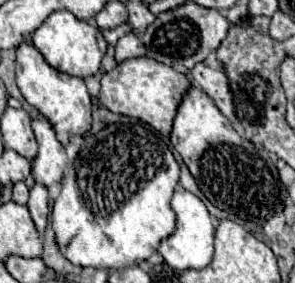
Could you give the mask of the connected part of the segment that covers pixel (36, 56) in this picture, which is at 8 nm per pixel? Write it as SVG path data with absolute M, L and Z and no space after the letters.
M24 39L20 47L16 47L16 83L24 99L54 125L60 143L66 143L70 135L86 135L90 131L92 99L84 81L50 67L42 53L30 43L30 39Z

